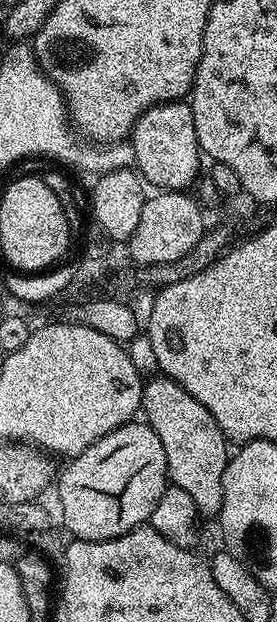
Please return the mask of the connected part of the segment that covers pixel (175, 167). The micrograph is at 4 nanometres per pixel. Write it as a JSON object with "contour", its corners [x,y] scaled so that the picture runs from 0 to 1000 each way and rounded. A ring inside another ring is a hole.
{"contour":[[[682,164],[567,166],[534,174],[484,198],[480,267],[545,302],[588,307],[671,307],[704,299],[718,286],[722,238],[708,220],[708,195]]]}

